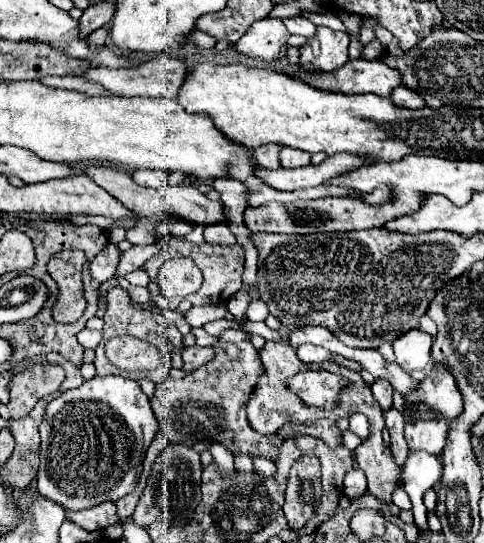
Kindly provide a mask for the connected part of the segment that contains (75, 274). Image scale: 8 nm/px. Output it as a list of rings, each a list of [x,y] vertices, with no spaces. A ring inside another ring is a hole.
[[[59,251],[47,263],[49,275],[59,285],[53,317],[59,323],[73,323],[85,311],[85,297],[81,291],[81,267],[85,263],[83,251]]]

